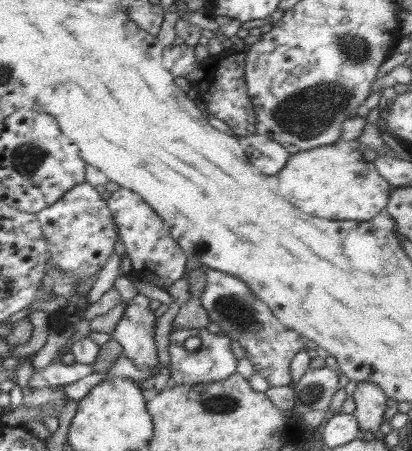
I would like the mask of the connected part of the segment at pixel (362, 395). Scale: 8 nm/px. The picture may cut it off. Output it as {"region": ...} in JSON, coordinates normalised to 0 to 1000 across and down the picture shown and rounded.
{"region":[[[896,845],[867,847],[854,876],[862,889],[864,925],[876,953],[908,960],[917,951],[934,951],[942,931],[937,874],[910,851]]]}

